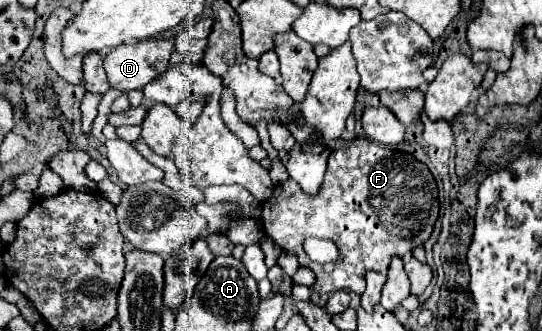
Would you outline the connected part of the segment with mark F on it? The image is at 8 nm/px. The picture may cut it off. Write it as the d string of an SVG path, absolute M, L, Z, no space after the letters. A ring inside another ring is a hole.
M338 139L334 141L332 153L328 157L328 169L324 175L322 189L316 195L304 195L300 185L292 179L284 181L282 185L276 185L272 199L262 203L260 223L268 237L272 237L284 251L296 255L300 265L310 267L316 273L316 283L312 285L316 293L334 293L344 289L362 295L366 287L366 273L368 271L386 273L392 255L400 255L400 259L410 257L412 249L424 245L430 239L438 213L440 213L438 187L430 169L424 163L416 161L408 153L402 153L394 147L384 147L380 143L372 143L368 139L354 139L354 141ZM308 237L334 241L340 251L338 261L326 265L310 261L310 257L302 249L302 243Z

